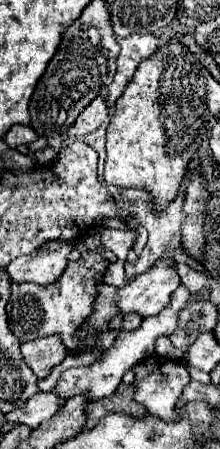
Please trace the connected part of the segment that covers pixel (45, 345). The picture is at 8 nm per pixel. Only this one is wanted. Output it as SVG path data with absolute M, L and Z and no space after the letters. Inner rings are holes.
M56 337L36 339L32 343L22 345L22 357L34 371L38 379L46 379L56 365L60 365L66 357L64 345Z

